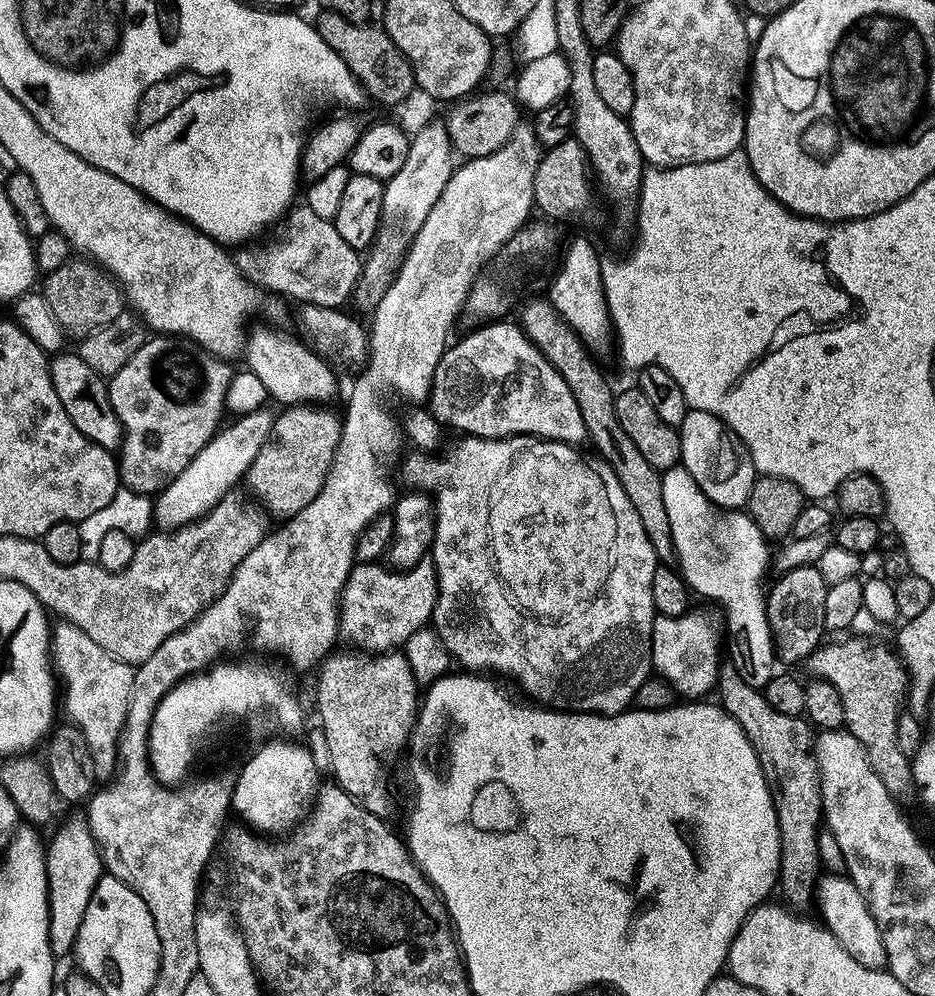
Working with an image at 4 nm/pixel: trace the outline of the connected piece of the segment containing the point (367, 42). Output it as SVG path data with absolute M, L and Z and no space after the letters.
M321 11L321 16L314 20L318 34L330 50L345 63L351 79L360 83L365 93L369 92L376 100L388 106L395 106L402 102L414 89L412 78L412 66L396 46L390 37L384 33L383 27L372 28L371 23L355 24L342 14Z

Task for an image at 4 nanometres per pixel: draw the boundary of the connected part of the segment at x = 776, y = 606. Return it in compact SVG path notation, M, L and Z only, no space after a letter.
M815 565L789 568L780 576L774 586L769 587L765 597L772 641L776 646L777 659L783 665L801 663L823 643L828 585Z

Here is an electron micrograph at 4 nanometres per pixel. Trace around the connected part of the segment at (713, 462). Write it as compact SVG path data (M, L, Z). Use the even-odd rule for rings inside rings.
M687 409L685 413L682 424L678 426L681 465L712 502L722 508L731 509L732 498L746 500L758 478L748 448L716 415L696 409Z

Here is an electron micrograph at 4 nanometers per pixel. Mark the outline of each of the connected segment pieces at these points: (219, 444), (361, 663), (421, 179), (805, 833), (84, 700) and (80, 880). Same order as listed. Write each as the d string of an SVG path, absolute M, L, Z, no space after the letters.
M263 408L237 417L234 424L221 427L212 440L195 455L182 474L157 495L153 505L153 521L166 532L173 532L187 524L203 519L214 506L221 502L238 480L247 475L258 451L272 434L275 415Z
M353 648L346 650L346 652L340 652L341 650L333 651L331 654L325 656L322 663L319 665L318 673L320 672L320 677L316 680L316 708L320 711L320 724L324 727L324 744L328 747L328 760L332 763L333 774L336 775L333 776L334 782L339 785L340 788L346 790L348 796L356 801L357 804L362 805L368 813L379 816L385 813L384 807L388 804L388 784L384 776L382 761L398 753L405 746L409 736L411 738L413 735L416 717L419 715L420 685L403 651L393 650L391 652L371 654Z
M434 120L411 137L402 170L398 170L385 183L379 230L376 231L373 245L379 248L385 242L386 237L390 237L398 248L392 262L380 257L376 252L377 249L372 248L367 251L361 267L361 277L357 281L356 290L352 296L354 304L356 300L357 306L365 314L372 313L375 307L380 304L386 290L395 280L416 233L422 228L422 224L424 224L428 212L432 210L432 206L436 204L436 200L441 197L442 190L445 189L445 184L452 177L454 171L453 154L454 149L449 142L447 125Z
M724 662L720 665L720 676L716 679L715 691L720 692L718 697L718 703L729 716L733 716L738 722L738 726L742 726L742 730L746 734L746 738L752 743L752 749L756 752L758 762L762 766L764 771L764 777L768 780L768 783L772 789L772 805L776 807L776 821L780 827L780 871L778 873L778 888L779 891L784 891L783 899L787 901L789 905L800 906L796 904L808 904L813 903L814 900L814 885L818 880L818 871L816 867L820 864L822 859L822 853L820 851L820 834L822 831L822 817L824 814L824 799L822 798L822 786L820 785L820 767L816 761L816 750L814 747L814 731L807 719L804 716L791 716L790 714L782 714L778 710L774 710L774 706L770 706L770 702L766 702L761 689L755 688L754 686L746 686L746 681L742 678L742 674L738 674L738 670L730 662Z
M67 622L57 625L50 632L50 659L62 681L63 715L65 712L69 716L67 719L85 735L97 781L111 781L118 771L120 735L134 686L133 665L106 654L106 650L102 650L94 638L82 634L78 626Z
M87 819L68 820L46 844L48 857L48 937L52 943L53 953L57 957L71 953L76 946L78 930L82 926L82 918L86 914L86 906L90 906L90 898L98 886L100 877L105 875L104 860L100 857L100 848L96 845L96 839L88 828Z

